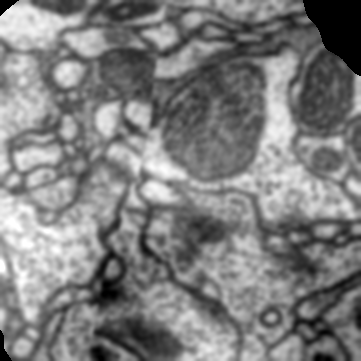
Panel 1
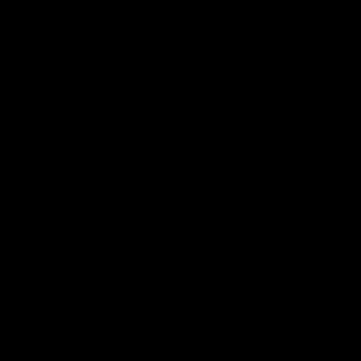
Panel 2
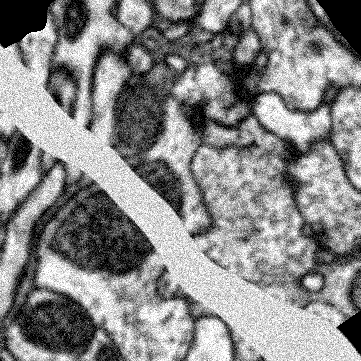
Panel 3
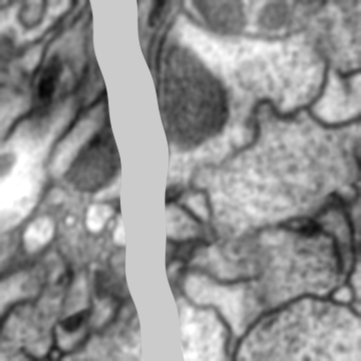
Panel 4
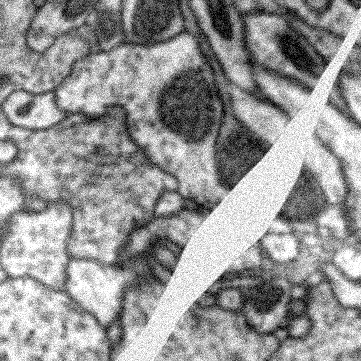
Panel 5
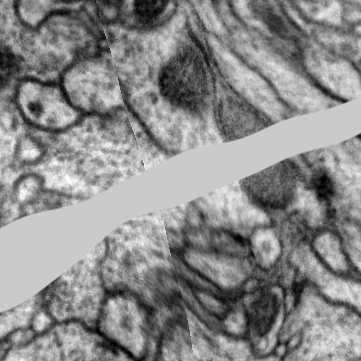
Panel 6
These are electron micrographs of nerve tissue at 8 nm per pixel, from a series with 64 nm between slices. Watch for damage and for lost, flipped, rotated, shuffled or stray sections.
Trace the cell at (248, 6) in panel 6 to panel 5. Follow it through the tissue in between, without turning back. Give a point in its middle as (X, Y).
(276, 47)

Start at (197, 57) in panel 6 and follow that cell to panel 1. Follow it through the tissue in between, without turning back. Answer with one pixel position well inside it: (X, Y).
(233, 127)

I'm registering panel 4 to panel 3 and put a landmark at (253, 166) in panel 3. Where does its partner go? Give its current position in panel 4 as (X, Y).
(233, 208)

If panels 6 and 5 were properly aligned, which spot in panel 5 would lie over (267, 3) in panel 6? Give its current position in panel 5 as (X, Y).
(280, 25)

